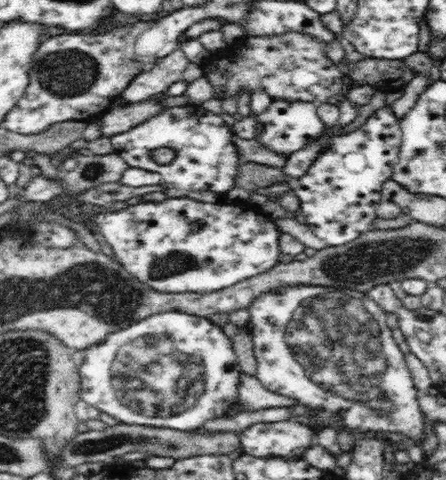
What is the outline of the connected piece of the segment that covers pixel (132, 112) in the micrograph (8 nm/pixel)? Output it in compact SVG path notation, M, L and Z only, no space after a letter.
M160 97L153 98L150 101L124 105L119 109L106 112L100 119L102 126L100 128L102 137L110 139L116 134L128 132L134 126L143 121L164 112L166 108L162 107Z

